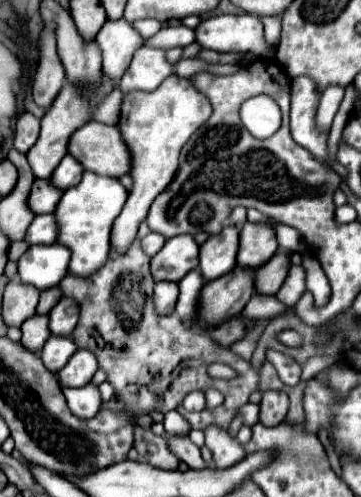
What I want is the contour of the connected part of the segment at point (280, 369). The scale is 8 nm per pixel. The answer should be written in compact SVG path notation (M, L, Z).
M271 349L271 351L267 351L267 361L273 363L273 367L279 373L279 379L285 385L297 385L299 383L299 379L301 379L301 365L293 357L283 355L283 353Z

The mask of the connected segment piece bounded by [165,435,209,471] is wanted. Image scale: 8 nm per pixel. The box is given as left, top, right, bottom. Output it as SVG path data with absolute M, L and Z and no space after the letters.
M165 435L167 445L173 449L173 453L183 459L191 469L207 469L209 465L201 459L199 447L189 439L189 435Z

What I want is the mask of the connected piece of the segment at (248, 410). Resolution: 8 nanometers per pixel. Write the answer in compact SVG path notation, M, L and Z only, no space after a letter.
M247 403L247 405L241 409L239 415L245 419L245 425L253 427L253 425L259 423L259 405L255 405L255 403Z

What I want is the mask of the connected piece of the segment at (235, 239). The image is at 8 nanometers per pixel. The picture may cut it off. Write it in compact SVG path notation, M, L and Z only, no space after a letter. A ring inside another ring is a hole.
M225 225L221 233L211 235L201 245L199 269L207 281L213 281L237 265L239 251L239 229L235 225Z

